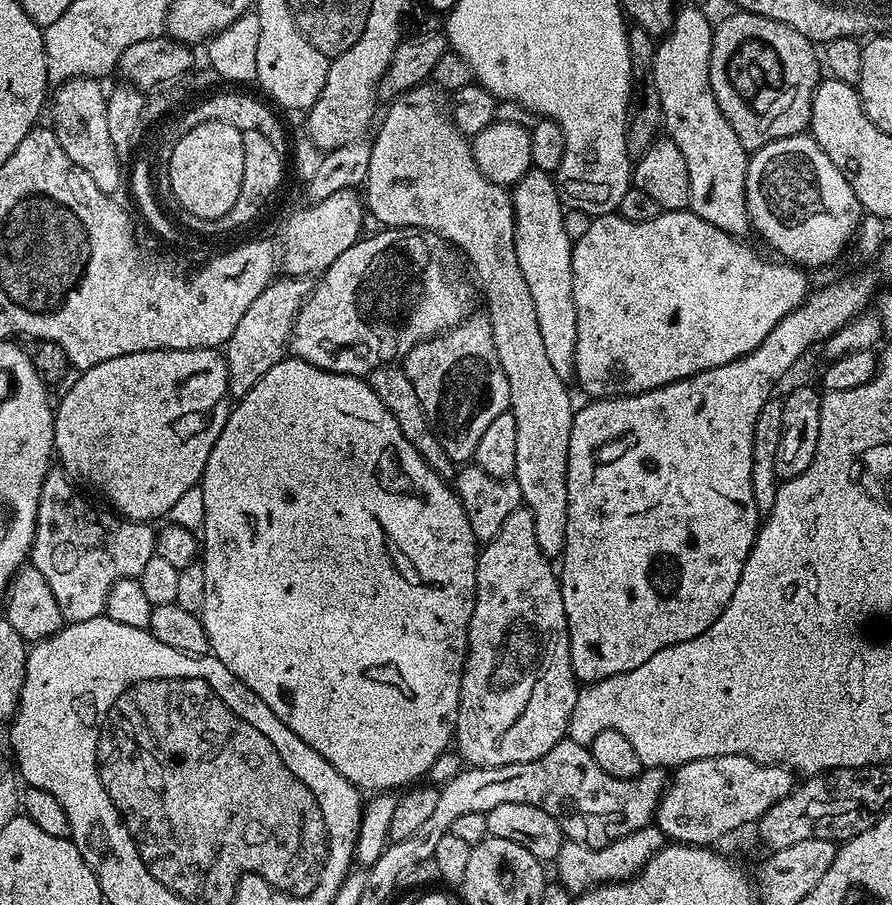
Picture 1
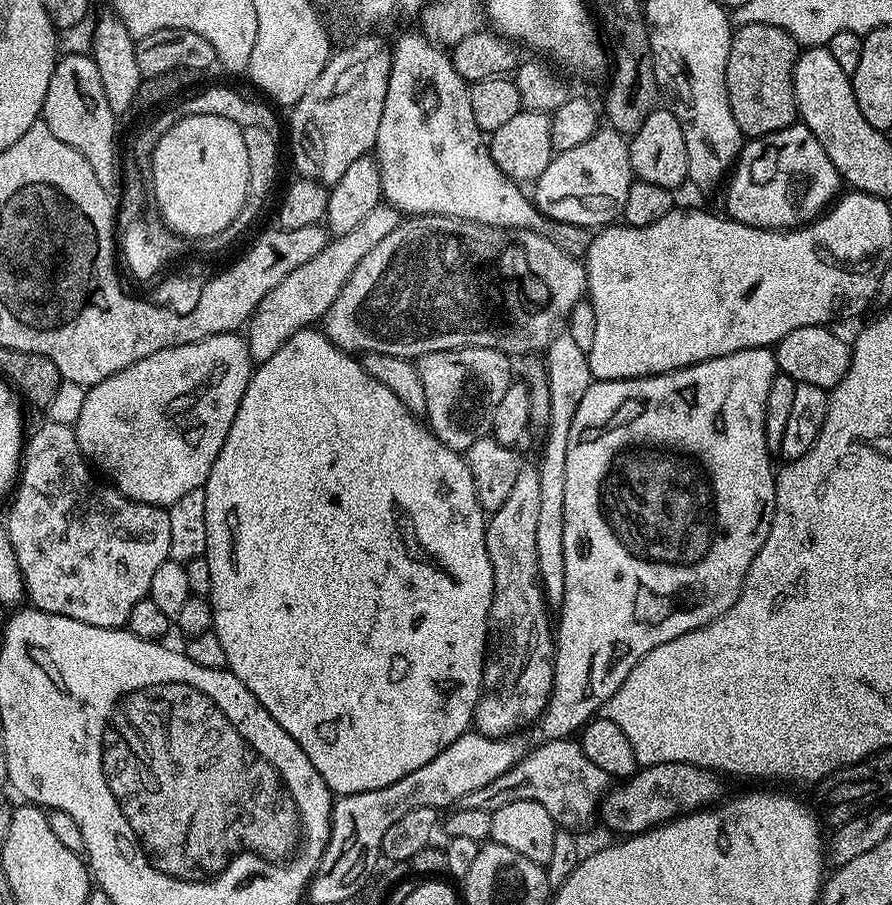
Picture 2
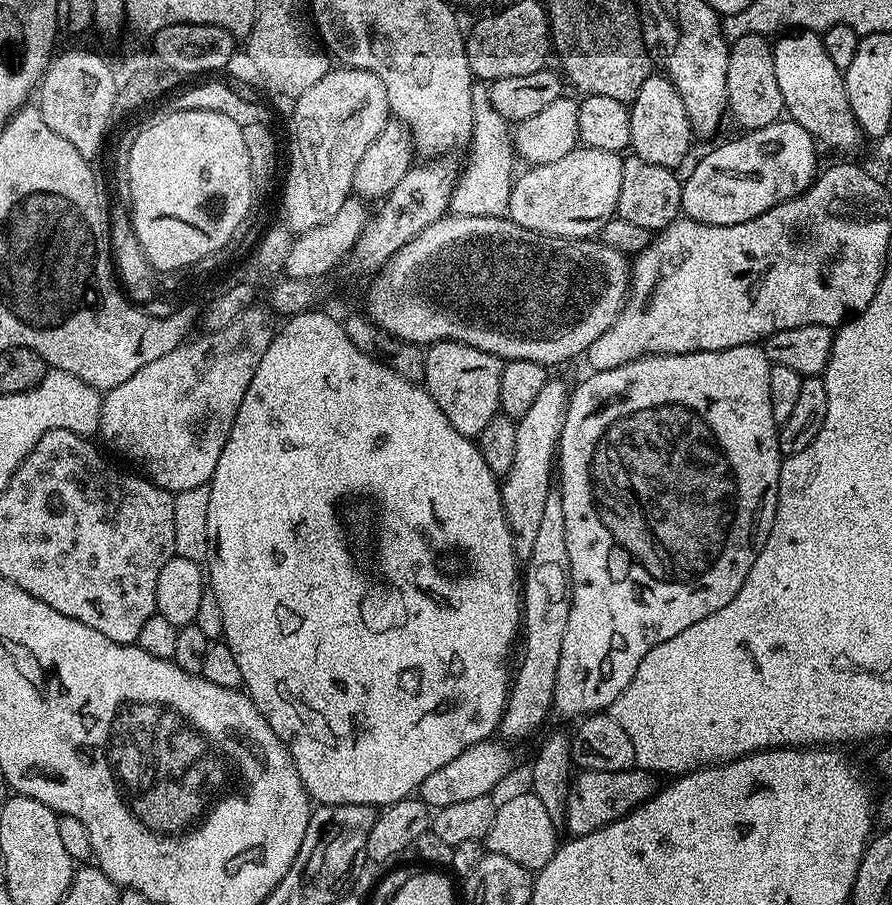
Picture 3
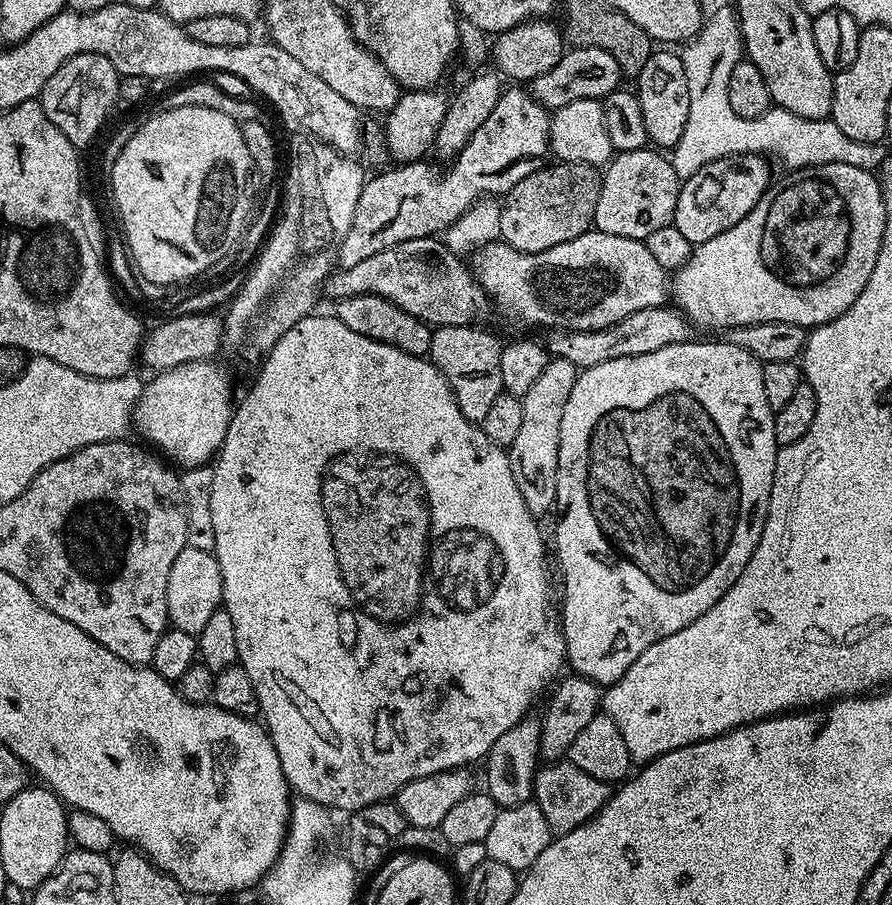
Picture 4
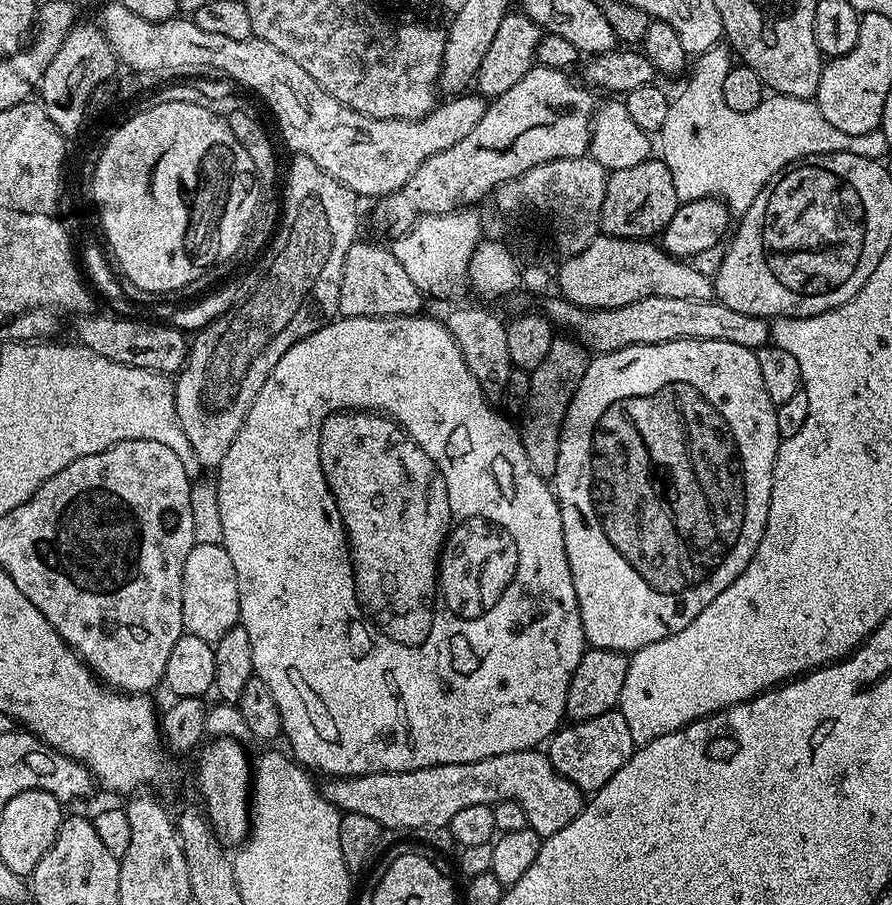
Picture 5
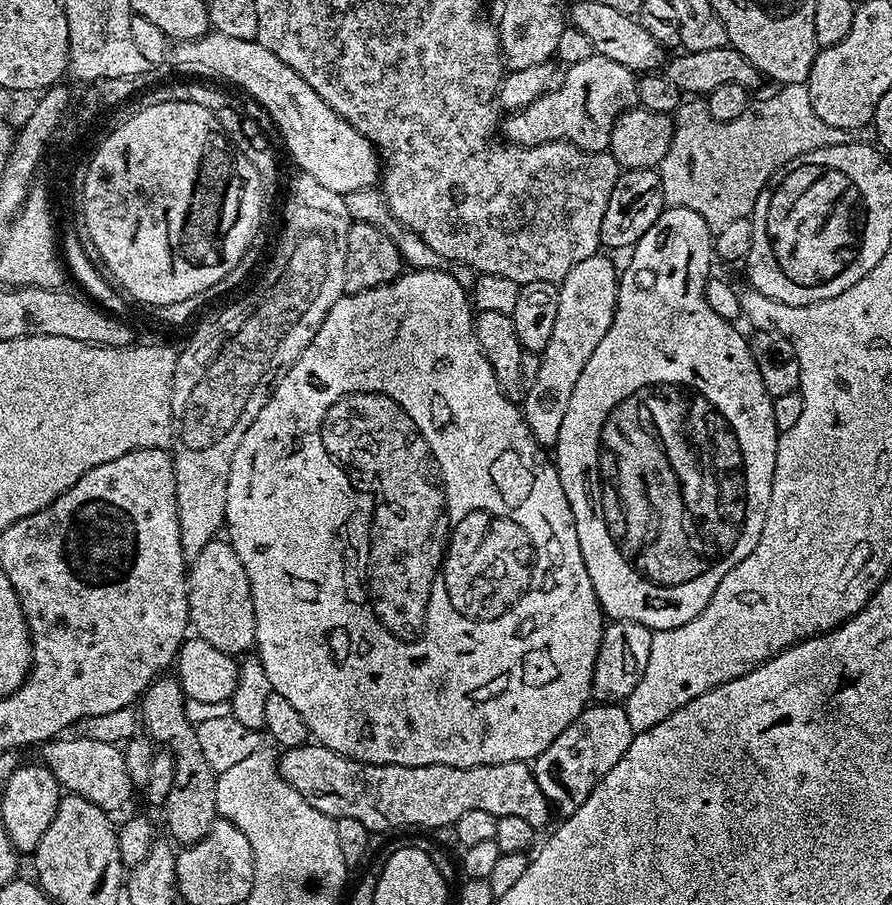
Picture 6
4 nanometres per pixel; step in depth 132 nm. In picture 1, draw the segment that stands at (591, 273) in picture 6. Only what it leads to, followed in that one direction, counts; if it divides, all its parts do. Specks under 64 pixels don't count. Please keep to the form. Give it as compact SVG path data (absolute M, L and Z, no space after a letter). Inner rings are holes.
M523 506L514 510L514 514L510 514L510 518L506 518L506 523L502 525L502 530L498 530L496 537L487 541L479 549L476 558L476 601L474 602L474 614L470 618L468 627L468 656L464 659L464 673L460 679L460 701L458 702L458 718L454 733L455 751L465 765L474 768L493 768L507 764L534 762L546 755L558 741L565 739L576 698L574 687L572 688L573 681L567 675L565 675L566 677L556 676L556 672L571 673L572 655L568 637L568 619L560 593L560 582L554 568L548 564L551 563L538 546L538 538L534 534L534 518L530 514L530 510Z

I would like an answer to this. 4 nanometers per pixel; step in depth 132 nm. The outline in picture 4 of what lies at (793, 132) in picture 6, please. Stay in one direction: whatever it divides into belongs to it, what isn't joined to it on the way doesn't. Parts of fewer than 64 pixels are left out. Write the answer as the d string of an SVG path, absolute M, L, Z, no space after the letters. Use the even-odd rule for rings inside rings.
M728 6L728 8L716 8L713 12L709 11L704 17L704 25L700 27L700 33L694 39L687 41L683 45L682 51L679 53L682 58L682 66L686 70L686 78L690 86L690 114L686 117L686 130L682 130L682 138L678 138L676 147L671 149L670 159L674 170L682 178L693 176L695 172L700 172L702 166L707 164L717 163L723 156L730 156L733 158L746 156L749 154L763 154L765 157L773 158L772 156L781 156L784 159L785 169L799 170L801 168L817 168L823 164L829 163L830 156L828 156L828 128L830 132L830 124L828 120L815 120L814 118L798 118L798 114L790 114L790 110L785 108L778 108L775 106L769 107L767 112L763 112L758 118L742 118L738 114L734 114L734 106L730 106L730 94L728 87L730 86L730 74L734 70L734 66L740 59L742 59L742 45L744 36L740 32L740 18L736 14L735 7Z

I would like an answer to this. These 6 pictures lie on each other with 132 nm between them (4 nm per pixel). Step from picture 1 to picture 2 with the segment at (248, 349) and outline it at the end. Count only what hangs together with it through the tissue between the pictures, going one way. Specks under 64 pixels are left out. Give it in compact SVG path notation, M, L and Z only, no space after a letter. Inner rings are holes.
M381 202L366 214L366 218L362 218L362 222L358 222L358 226L354 226L354 230L350 230L350 234L329 239L326 247L318 250L310 262L302 262L298 270L290 270L290 274L286 274L286 278L282 278L282 282L262 298L246 325L246 339L253 361L270 359L291 336L304 328L319 325L330 306L334 306L334 298L342 294L342 286L346 286L358 262L362 262L362 258L366 258L366 254L370 254L370 250L374 250L390 230L397 228L401 219L401 212L387 202Z

